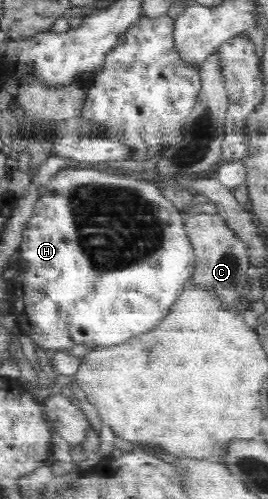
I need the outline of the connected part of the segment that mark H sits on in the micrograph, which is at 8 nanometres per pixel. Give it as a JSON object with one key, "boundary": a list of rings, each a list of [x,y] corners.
{"boundary":[[[63,169],[51,178],[46,184],[47,190],[38,196],[33,215],[27,220],[22,230],[22,243],[18,250],[18,270],[24,275],[22,289],[23,302],[19,310],[25,314],[35,330],[30,330],[28,336],[34,344],[48,350],[69,350],[74,344],[89,344],[94,347],[112,346],[118,342],[126,342],[136,334],[152,330],[156,324],[170,314],[173,304],[191,282],[195,267],[195,254],[188,240],[183,222],[183,211],[175,208],[162,194],[161,188],[153,182],[134,180],[130,174],[104,174],[104,170],[77,170]]]}

